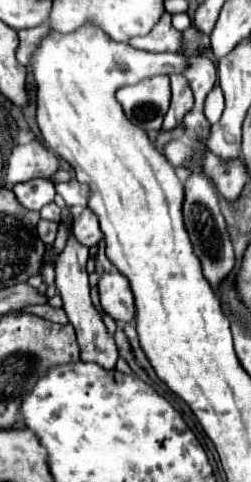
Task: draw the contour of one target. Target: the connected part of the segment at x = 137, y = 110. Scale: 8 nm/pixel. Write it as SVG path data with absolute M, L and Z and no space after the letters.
M154 75L132 87L118 89L116 99L134 125L142 127L144 131L158 131L168 111L168 95L168 75Z

